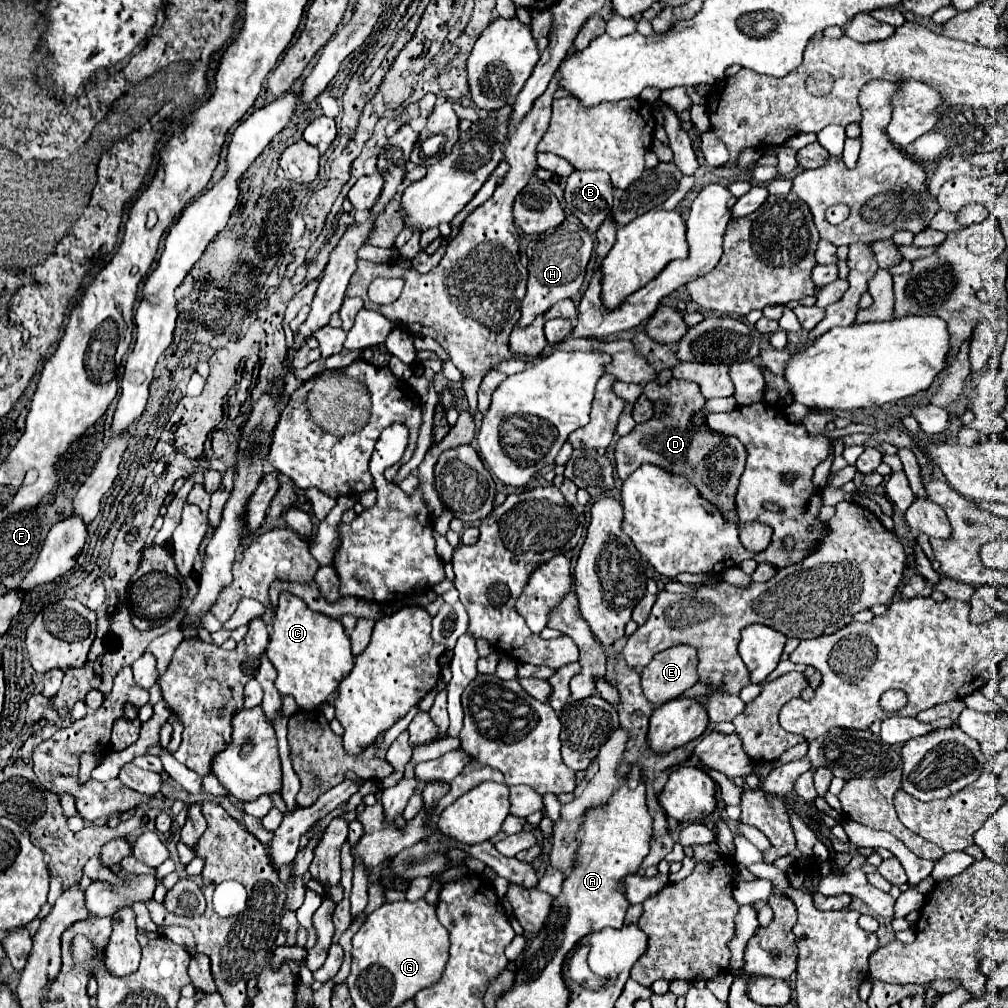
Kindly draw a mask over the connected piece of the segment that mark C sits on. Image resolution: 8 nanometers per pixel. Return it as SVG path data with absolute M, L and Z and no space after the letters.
M288 592L280 594L266 654L278 670L276 690L282 696L294 696L302 710L314 710L322 704L354 666L350 640L346 638L340 620L310 610L300 598Z

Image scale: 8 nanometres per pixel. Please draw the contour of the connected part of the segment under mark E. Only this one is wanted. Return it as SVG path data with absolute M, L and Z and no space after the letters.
M674 646L652 658L652 662L642 670L642 690L646 700L654 706L662 706L684 690L698 682L696 674L698 656L690 646Z

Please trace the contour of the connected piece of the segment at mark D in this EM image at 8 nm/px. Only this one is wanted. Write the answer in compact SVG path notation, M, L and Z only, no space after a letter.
M674 378L666 386L648 382L644 386L644 394L648 396L650 402L664 400L666 416L652 418L646 424L636 424L628 436L622 436L618 440L616 472L620 480L626 480L642 464L654 464L678 476L686 476L688 482L698 488L702 498L706 498L708 502L720 508L722 516L728 522L738 522L734 500L736 500L740 476L744 472L744 462L746 462L744 446L736 438L724 438L724 436L712 434L708 426L696 428L690 424L690 416L698 412L706 402L706 398L700 394L700 388L694 382L674 380Z

